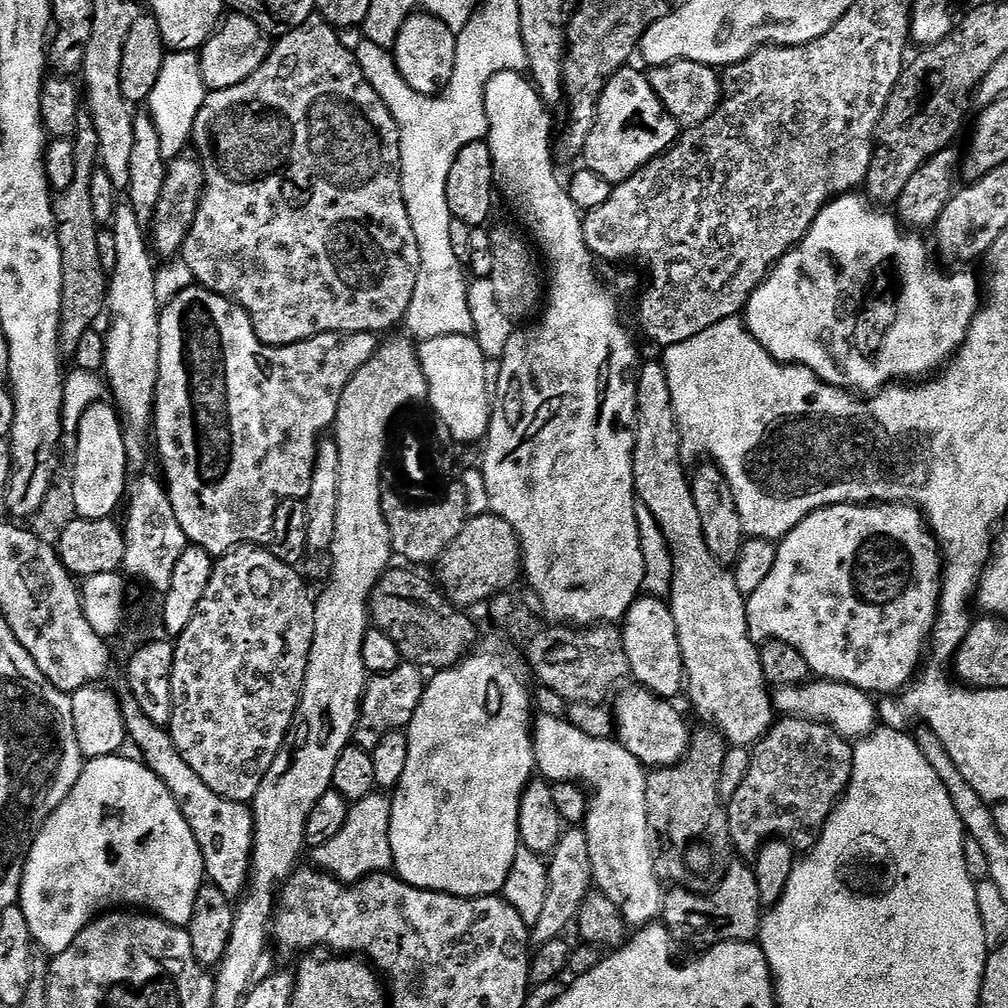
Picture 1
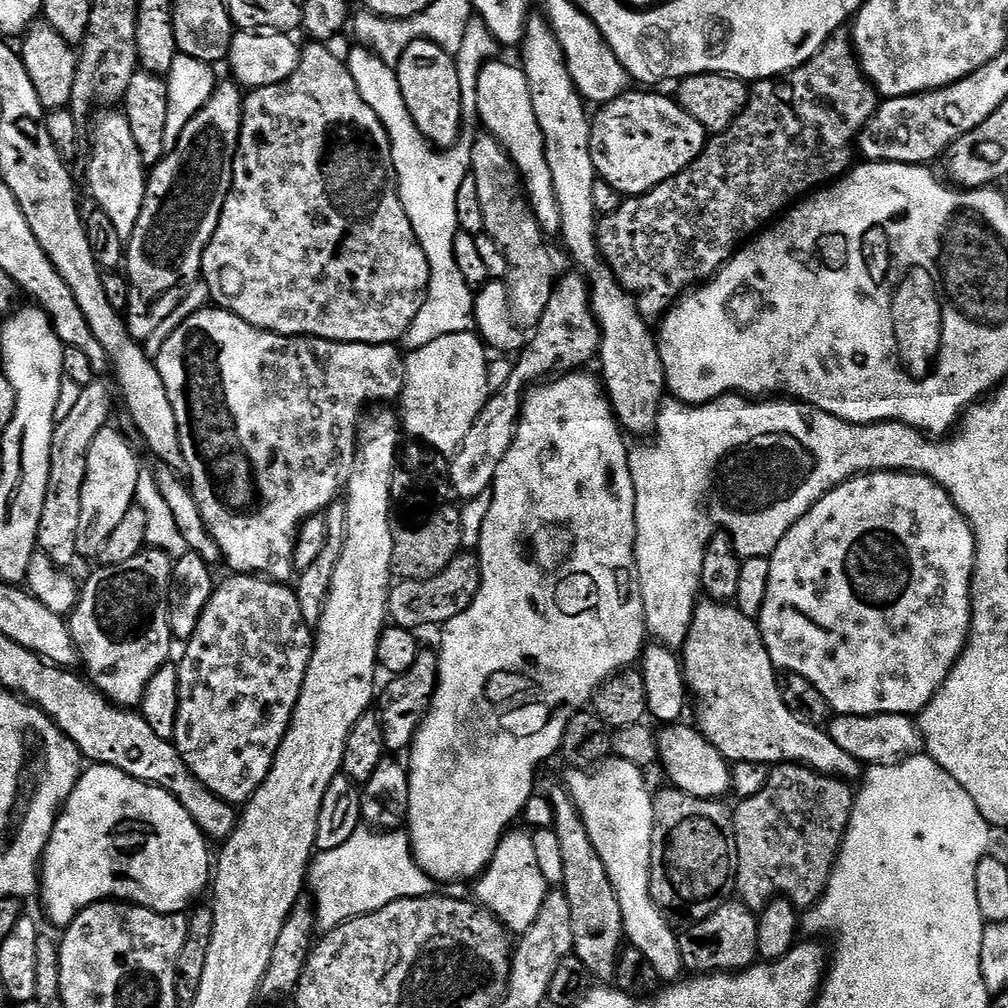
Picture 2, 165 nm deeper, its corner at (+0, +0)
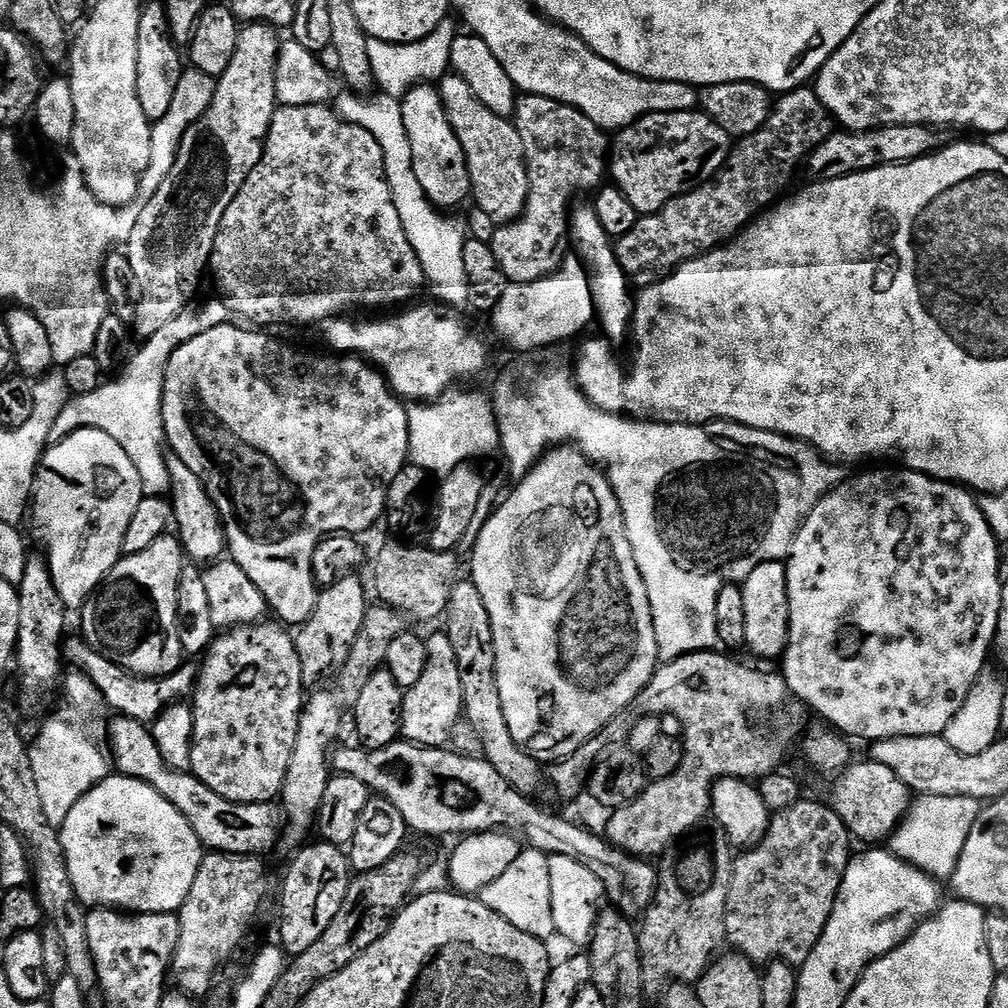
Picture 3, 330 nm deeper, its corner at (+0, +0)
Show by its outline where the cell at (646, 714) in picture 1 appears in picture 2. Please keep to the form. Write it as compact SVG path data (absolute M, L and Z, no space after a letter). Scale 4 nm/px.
M685 722L669 723L658 732L659 763L669 776L671 787L694 798L714 800L724 798L732 791L732 770L729 761L708 741L703 732Z

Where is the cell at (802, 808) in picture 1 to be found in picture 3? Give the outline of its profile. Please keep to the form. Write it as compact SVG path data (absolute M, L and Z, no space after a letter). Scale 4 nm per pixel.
M801 798L794 806L786 806L786 810L771 813L768 829L760 843L749 847L735 857L732 862L732 877L730 878L730 894L726 894L726 940L735 951L741 952L744 957L757 966L767 966L774 960L781 960L793 966L799 966L810 958L814 946L818 946L818 938L826 930L826 922L830 922L830 914L834 910L834 902L838 898L838 890L842 886L842 878L846 874L846 866L852 861L854 855L854 837L846 830L842 818L827 803L819 804L816 800Z

